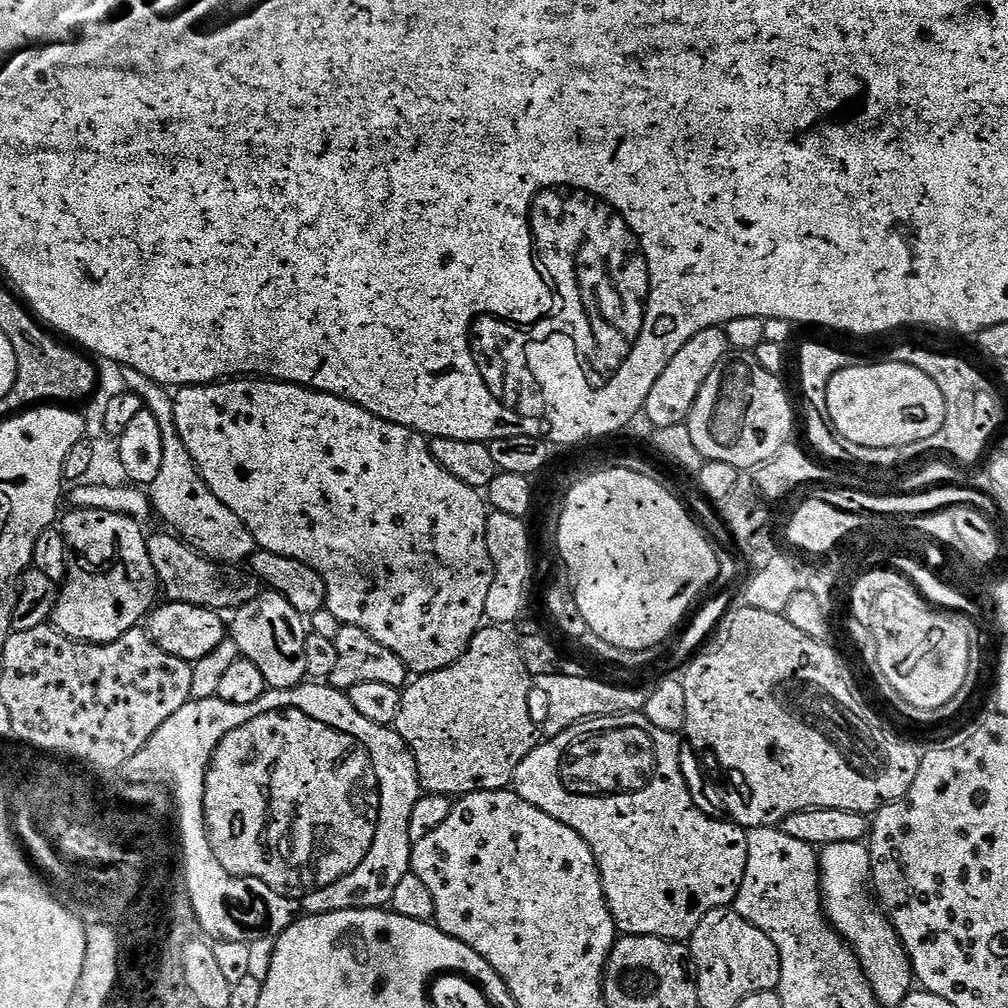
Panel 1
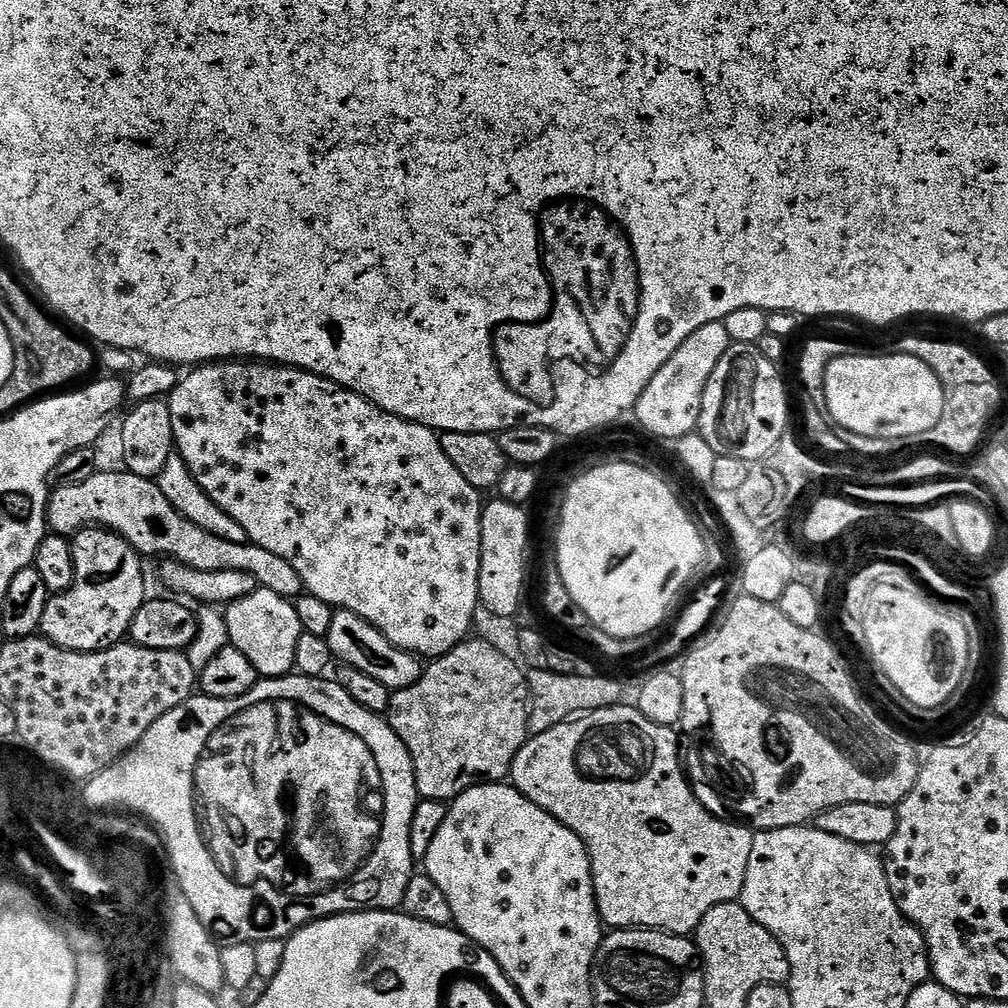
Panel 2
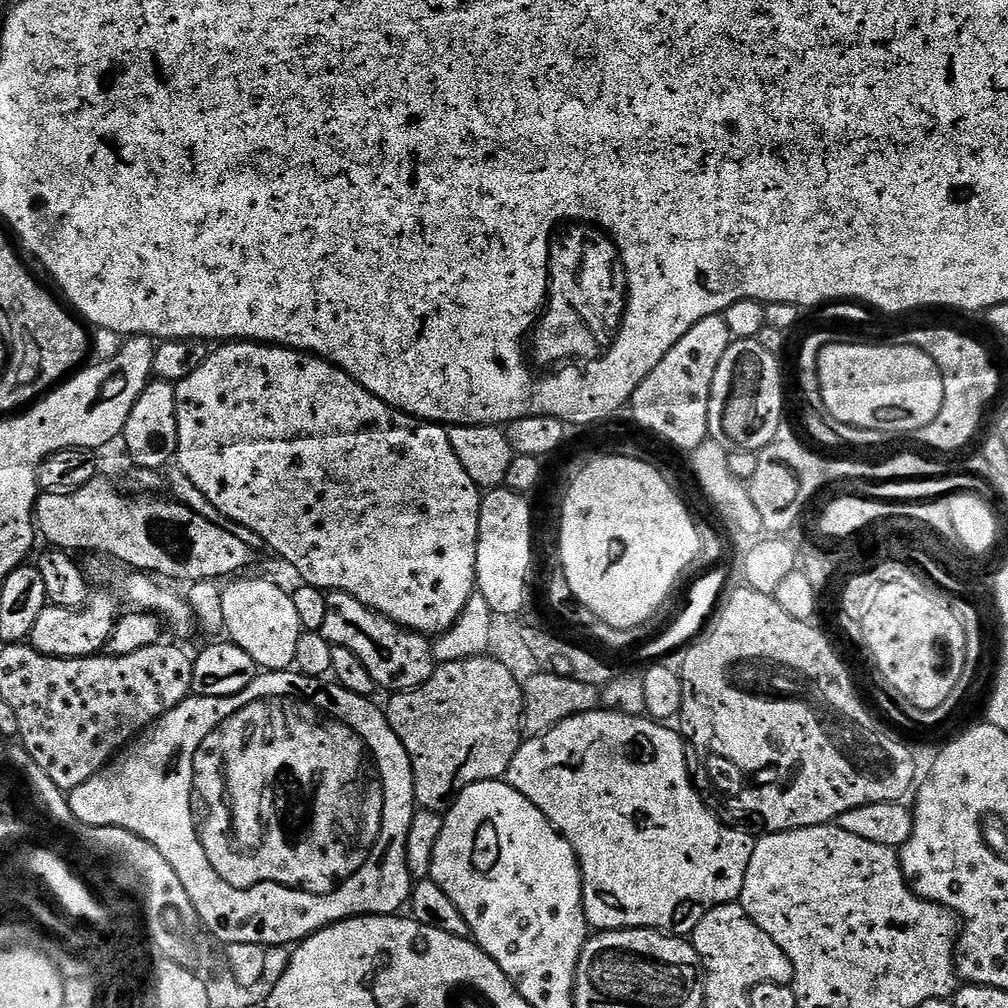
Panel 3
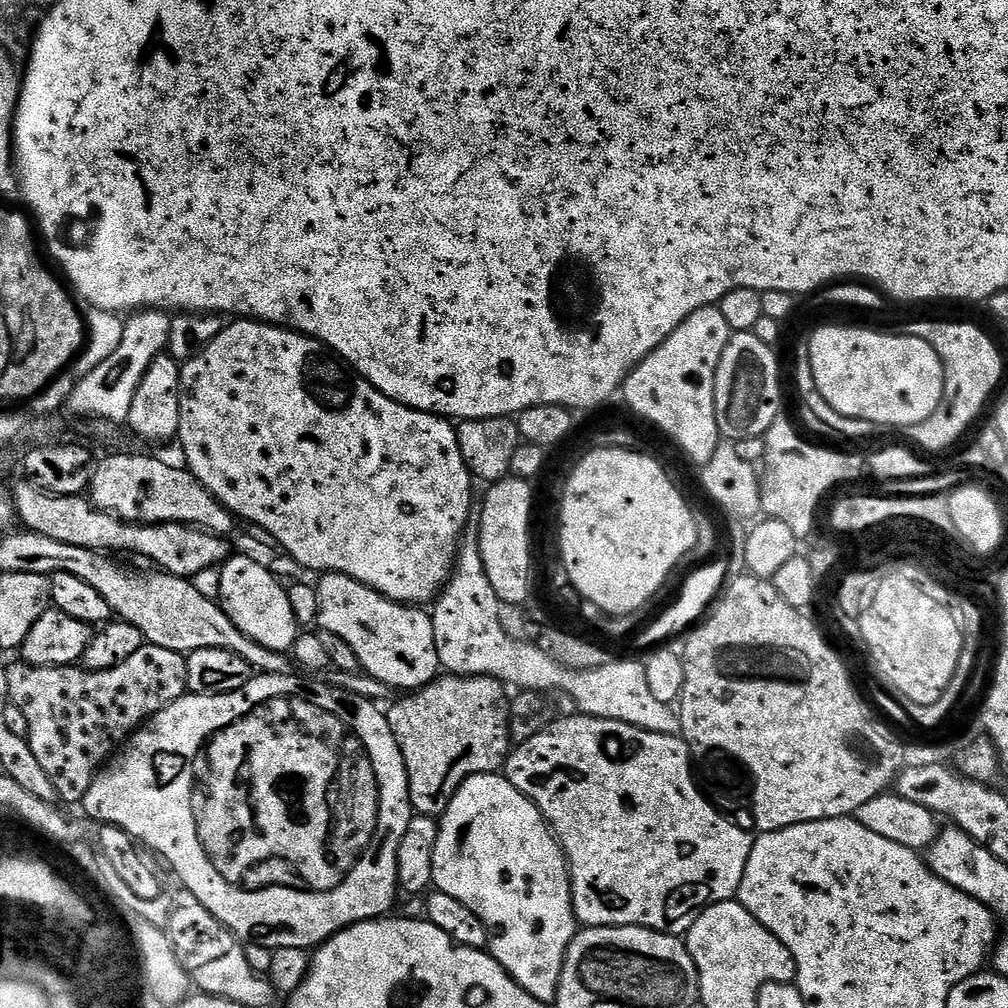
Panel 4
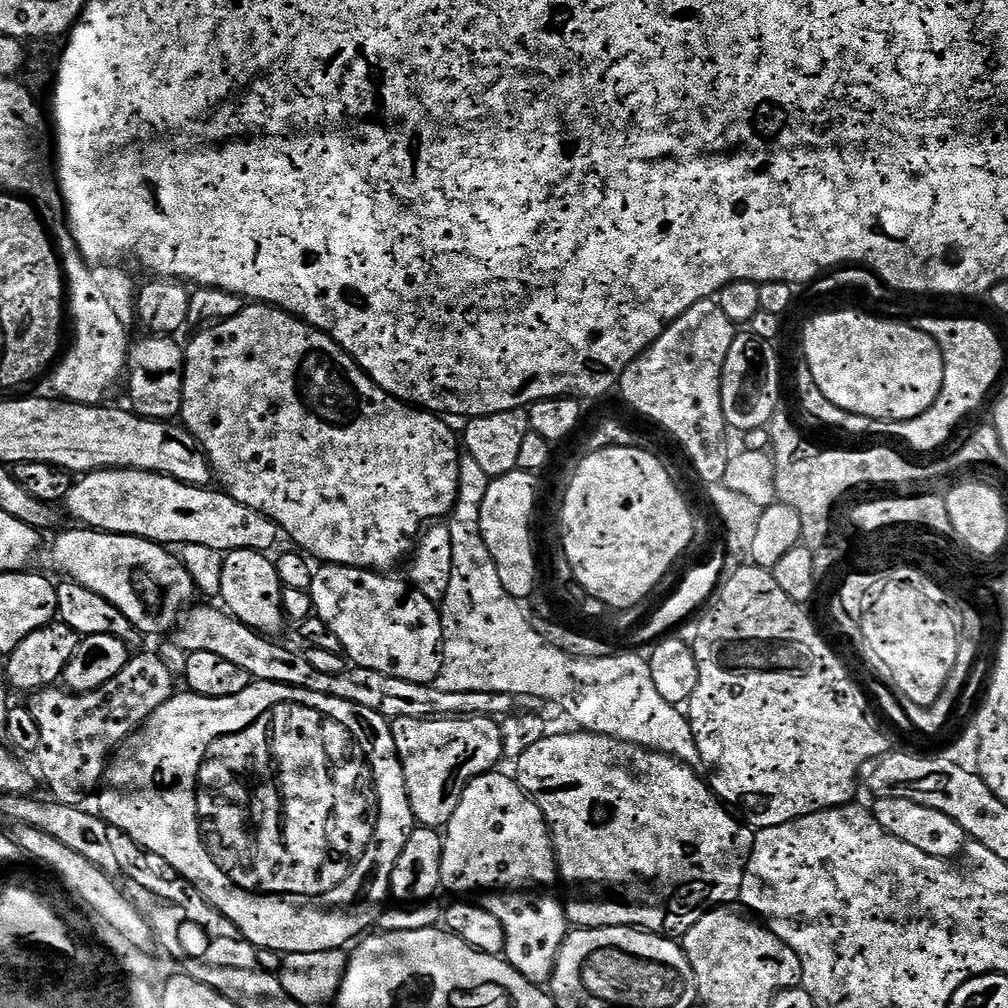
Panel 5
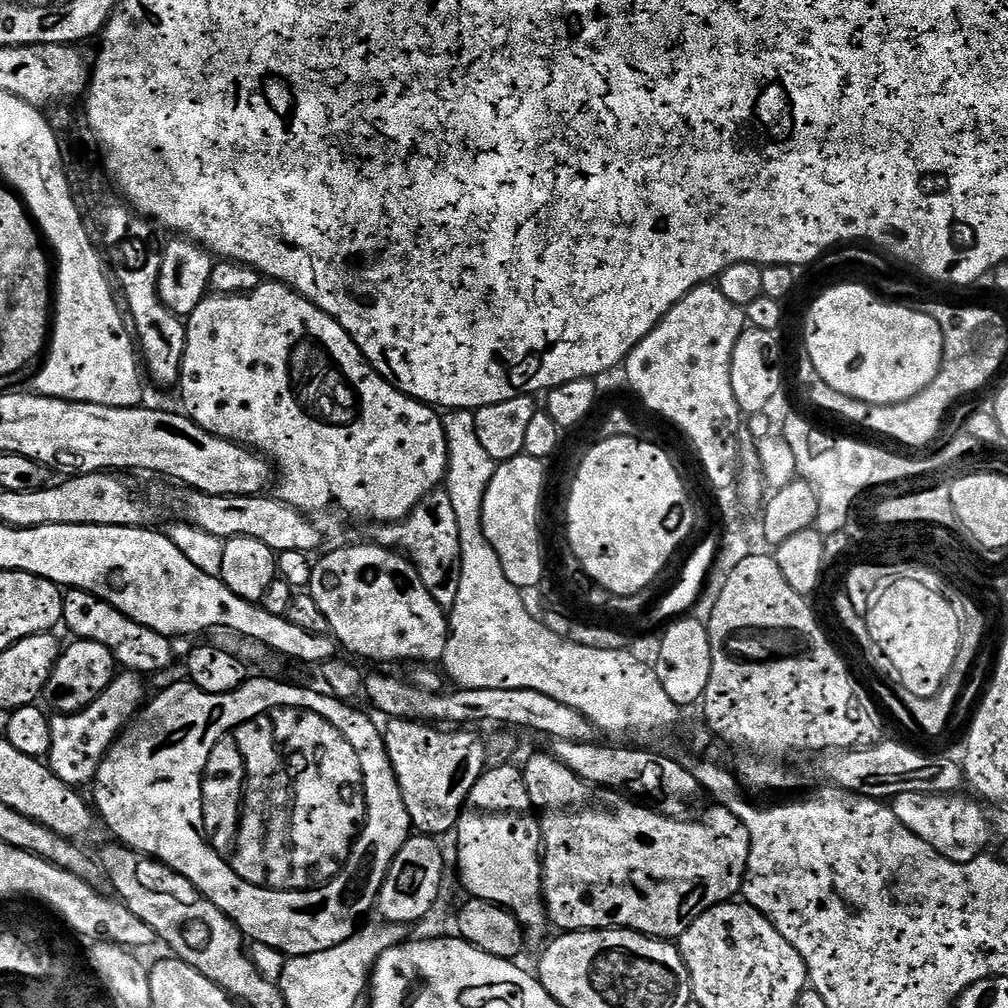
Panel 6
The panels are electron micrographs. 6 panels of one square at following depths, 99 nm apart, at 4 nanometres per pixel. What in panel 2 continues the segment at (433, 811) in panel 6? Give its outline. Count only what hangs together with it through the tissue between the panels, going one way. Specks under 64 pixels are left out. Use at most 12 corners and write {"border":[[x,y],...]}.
{"border":[[479,638],[393,691],[416,791],[504,782],[528,677]]}

